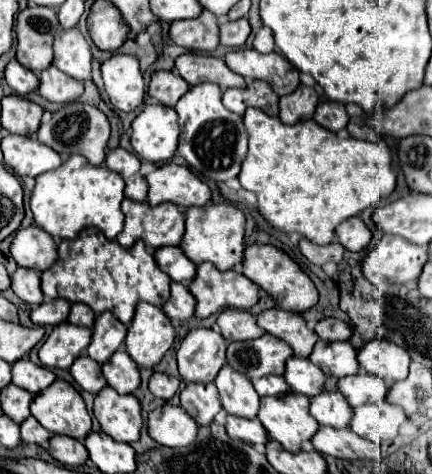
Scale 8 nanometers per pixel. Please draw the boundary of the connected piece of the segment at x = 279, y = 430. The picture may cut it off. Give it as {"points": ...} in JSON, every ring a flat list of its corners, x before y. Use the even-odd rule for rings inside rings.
{"points":[[288,392,260,400,258,420,268,430,268,436,282,444,288,452,298,452,316,430,318,422,308,412,310,398,304,394]]}

